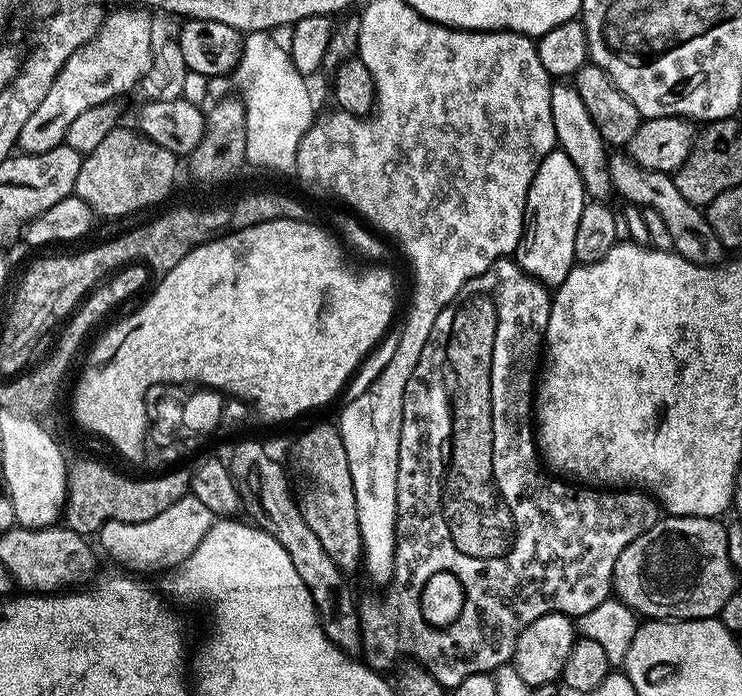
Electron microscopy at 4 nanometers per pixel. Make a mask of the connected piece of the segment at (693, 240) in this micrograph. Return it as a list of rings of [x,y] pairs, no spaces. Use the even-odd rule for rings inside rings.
[[[613,151],[608,157],[610,180],[615,195],[617,197],[619,195],[625,196],[629,205],[641,210],[646,208],[658,210],[662,222],[666,222],[666,230],[670,230],[672,248],[682,258],[686,258],[695,264],[715,266],[721,263],[726,256],[724,244],[718,238],[718,234],[714,234],[707,215],[697,205],[686,202],[686,198],[682,198],[675,179],[669,173],[646,170],[642,166],[638,166],[638,162],[634,162],[627,151],[616,151]]]

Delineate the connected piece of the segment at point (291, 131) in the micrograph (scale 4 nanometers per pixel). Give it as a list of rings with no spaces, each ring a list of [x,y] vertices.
[[[257,32],[245,35],[242,40],[242,68],[248,71],[248,89],[242,93],[246,110],[246,160],[249,165],[284,172],[287,168],[295,169],[296,151],[313,122],[312,92],[308,89],[309,81],[294,66],[291,51],[278,41],[268,39],[272,39],[269,33]]]

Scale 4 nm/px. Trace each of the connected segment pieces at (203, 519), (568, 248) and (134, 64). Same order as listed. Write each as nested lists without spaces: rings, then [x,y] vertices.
[[[189,494],[146,522],[106,522],[100,528],[98,539],[103,548],[129,573],[166,572],[194,552],[215,521],[213,511],[207,509],[196,496]]]
[[[559,150],[552,151],[538,166],[530,194],[526,198],[524,232],[516,247],[514,259],[522,271],[545,286],[563,282],[566,274],[577,263],[574,238],[578,238],[578,218],[586,203],[584,183],[570,158]]]
[[[120,8],[112,13],[109,11],[95,36],[64,63],[46,98],[38,102],[38,110],[26,118],[26,126],[18,141],[21,153],[42,154],[54,150],[67,141],[70,126],[74,126],[74,118],[90,110],[90,106],[102,106],[103,103],[121,98],[145,79],[151,64],[154,41],[152,20],[147,16],[149,13],[141,8]]]

